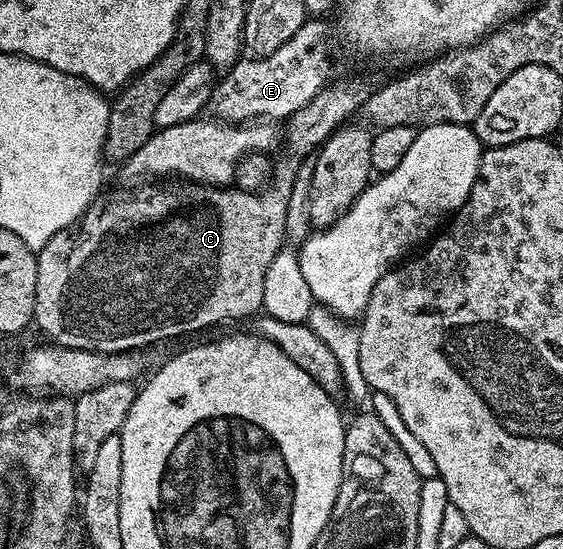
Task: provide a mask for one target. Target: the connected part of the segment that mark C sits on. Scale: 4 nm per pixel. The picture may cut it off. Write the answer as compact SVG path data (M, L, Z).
M341 78L338 80L330 81L329 85L325 87L324 90L320 90L315 96L315 100L311 100L311 104L303 104L303 108L299 108L299 112L295 112L287 120L287 125L289 127L284 127L283 130L283 146L284 149L289 149L289 155L286 158L276 159L275 165L273 167L273 175L271 179L271 185L268 188L261 190L256 193L249 193L245 190L238 188L222 188L219 186L207 186L204 184L173 184L177 186L165 186L169 184L137 184L134 190L121 190L118 194L113 194L110 198L102 197L100 200L93 203L88 210L85 211L84 216L80 220L73 223L73 225L66 228L66 230L60 230L55 232L55 236L51 236L51 240L47 240L47 244L43 244L41 250L36 251L37 256L37 275L35 276L35 312L33 313L33 322L35 326L38 326L43 333L46 334L48 341L50 343L56 344L58 346L66 346L72 350L98 350L101 354L122 354L124 350L141 350L149 346L152 342L165 342L168 338L177 338L180 334L193 334L196 330L205 330L208 326L217 326L220 322L237 322L240 318L246 318L246 320L252 319L254 316L260 315L263 310L264 298L264 280L267 277L267 270L271 266L272 260L275 259L276 254L281 250L282 247L286 245L287 235L285 229L287 228L287 204L291 200L291 192L298 185L297 183L297 169L301 166L301 158L308 159L310 155L314 153L320 146L324 144L328 138L330 138L336 130L342 129L350 121L349 118L352 114L356 115L360 111L362 104L369 99L370 94L373 93L375 89L374 83L369 83L365 78Z

